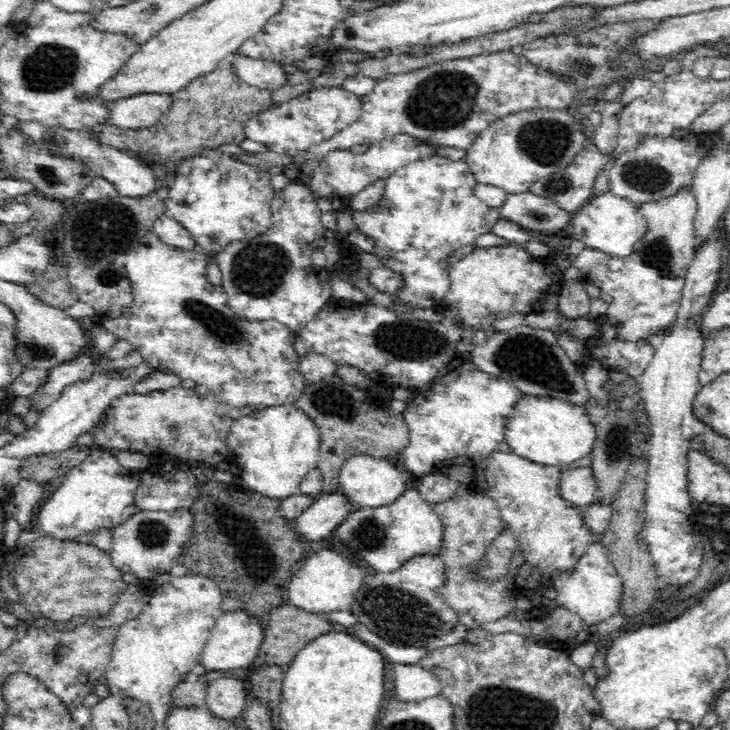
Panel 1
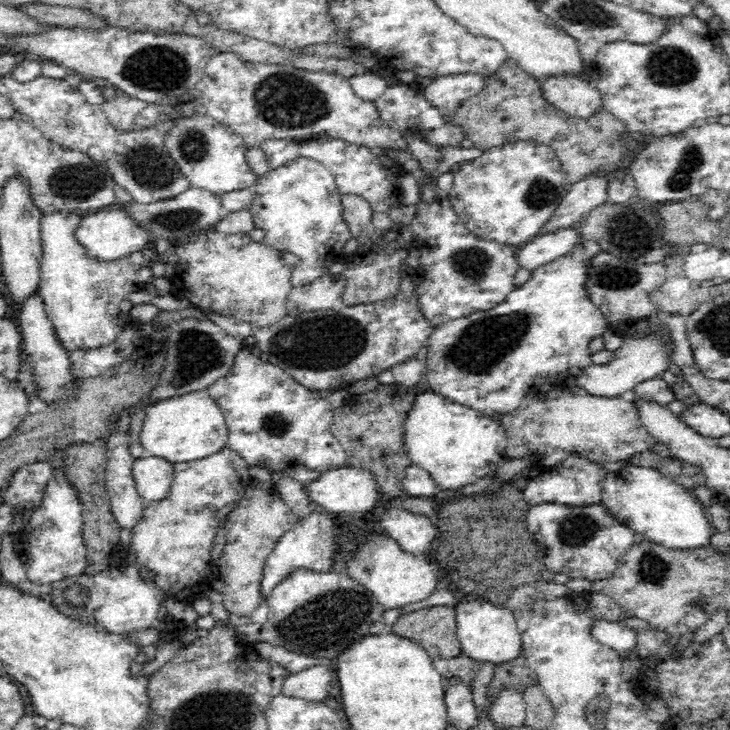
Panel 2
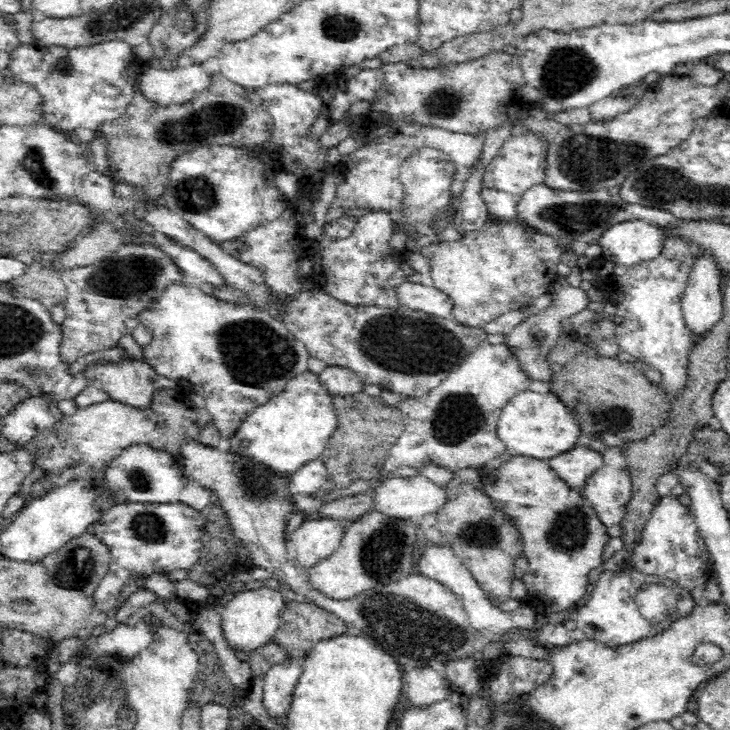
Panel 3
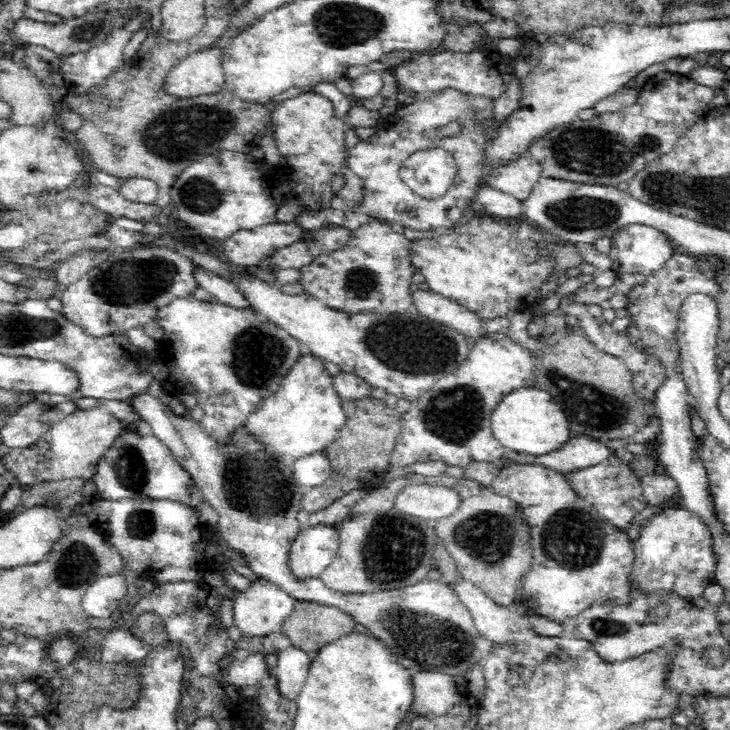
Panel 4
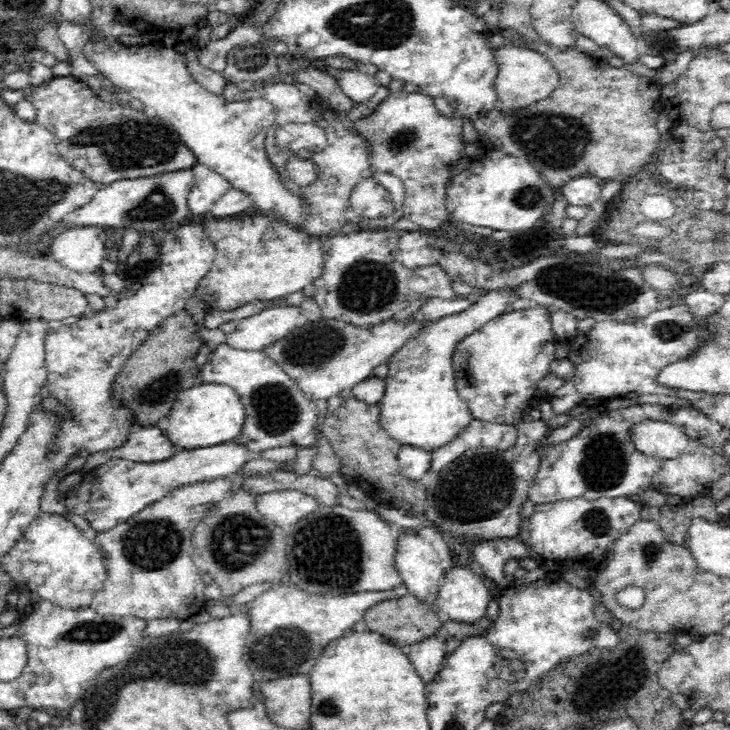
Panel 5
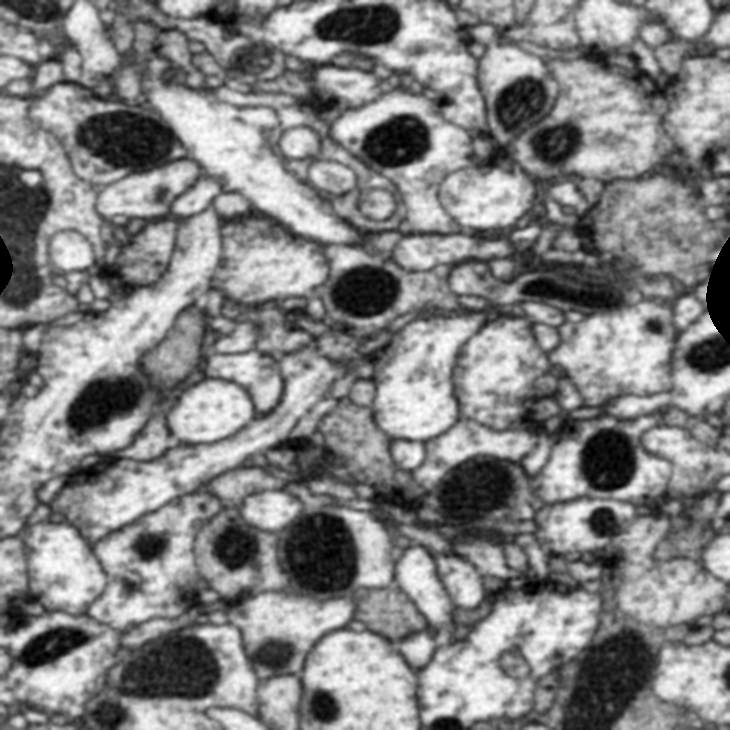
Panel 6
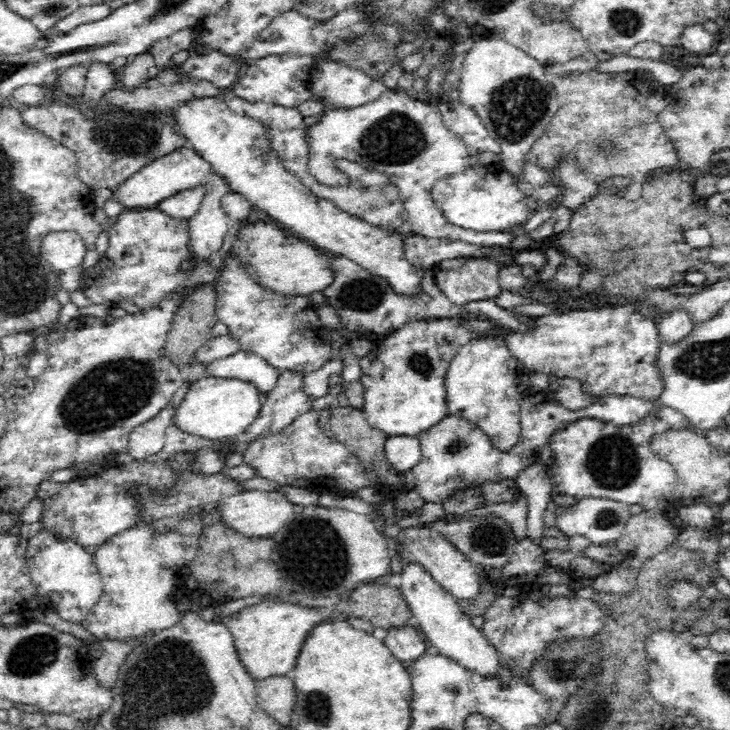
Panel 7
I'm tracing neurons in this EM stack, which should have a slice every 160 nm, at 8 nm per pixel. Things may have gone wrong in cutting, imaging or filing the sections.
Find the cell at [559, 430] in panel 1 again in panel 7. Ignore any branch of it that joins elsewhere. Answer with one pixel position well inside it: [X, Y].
[218, 409]

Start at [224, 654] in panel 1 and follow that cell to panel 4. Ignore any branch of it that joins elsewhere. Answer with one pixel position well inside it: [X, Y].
[258, 612]

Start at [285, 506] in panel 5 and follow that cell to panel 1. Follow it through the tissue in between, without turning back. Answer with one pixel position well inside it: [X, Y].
[370, 482]

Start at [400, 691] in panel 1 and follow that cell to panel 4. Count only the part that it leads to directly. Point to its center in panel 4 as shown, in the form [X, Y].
[433, 693]

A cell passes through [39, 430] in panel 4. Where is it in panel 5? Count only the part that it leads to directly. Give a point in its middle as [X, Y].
[601, 464]

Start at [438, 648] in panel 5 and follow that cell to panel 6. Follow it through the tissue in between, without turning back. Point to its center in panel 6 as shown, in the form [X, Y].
[418, 651]

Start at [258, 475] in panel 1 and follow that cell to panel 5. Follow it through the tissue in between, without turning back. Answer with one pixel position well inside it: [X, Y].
[421, 409]

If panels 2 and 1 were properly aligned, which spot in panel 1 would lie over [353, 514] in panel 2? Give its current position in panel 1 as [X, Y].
[376, 514]

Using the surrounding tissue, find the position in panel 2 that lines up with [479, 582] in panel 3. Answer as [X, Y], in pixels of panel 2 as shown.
[250, 582]

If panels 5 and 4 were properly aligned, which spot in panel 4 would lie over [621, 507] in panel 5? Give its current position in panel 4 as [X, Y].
[108, 507]

